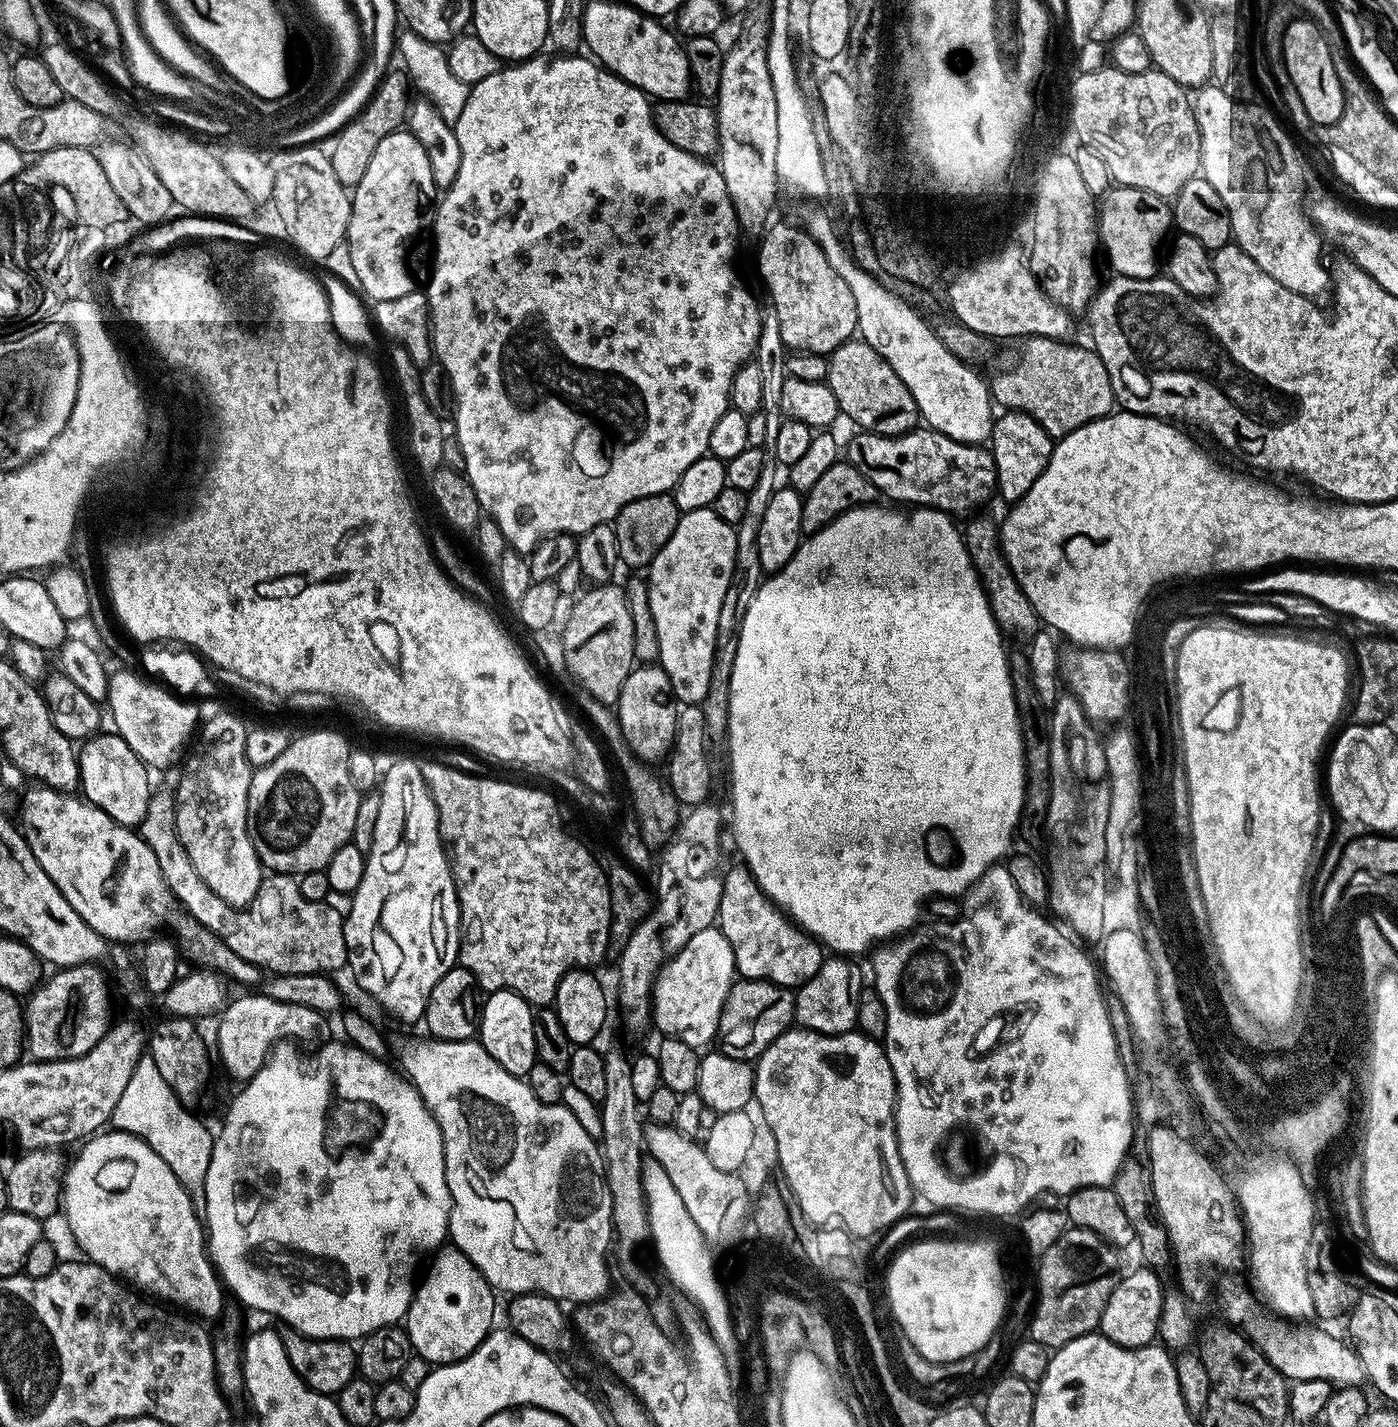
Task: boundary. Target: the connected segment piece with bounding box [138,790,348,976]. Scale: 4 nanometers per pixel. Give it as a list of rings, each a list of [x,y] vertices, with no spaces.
[[[153,791],[146,818],[138,833],[158,858],[162,878],[179,901],[179,906],[212,931],[218,939],[246,962],[254,963],[265,973],[336,974],[348,963],[344,917],[322,900],[302,898],[299,883],[287,874],[272,874],[260,885],[247,908],[232,908],[202,878],[190,862],[176,833],[176,797],[171,791]]]

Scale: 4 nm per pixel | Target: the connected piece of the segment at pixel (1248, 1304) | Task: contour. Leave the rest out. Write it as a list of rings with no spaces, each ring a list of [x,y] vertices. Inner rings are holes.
[[[1224,1276],[1214,1284],[1214,1296],[1220,1299],[1223,1319],[1229,1325],[1243,1330],[1248,1339],[1260,1349],[1260,1353],[1284,1375],[1289,1382],[1308,1379],[1324,1379],[1333,1386],[1342,1388],[1360,1388],[1365,1383],[1364,1367],[1351,1343],[1339,1340],[1320,1328],[1312,1326],[1293,1327],[1288,1322],[1260,1320],[1261,1305],[1250,1287],[1249,1281],[1240,1276]],[[1280,1323],[1280,1324],[1275,1324]],[[1296,1328],[1296,1329],[1292,1329]],[[1344,1343],[1344,1344],[1343,1344]]]

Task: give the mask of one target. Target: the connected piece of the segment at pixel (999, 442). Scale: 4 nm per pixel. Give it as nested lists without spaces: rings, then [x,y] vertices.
[[[1001,411],[995,417],[990,439],[990,451],[996,463],[998,496],[1008,500],[1007,502],[1021,500],[1026,490],[1030,490],[1030,486],[1038,482],[1038,474],[1046,470],[1053,447],[1054,437],[1046,434],[1046,430],[1042,430],[1042,426],[1034,422],[1034,418],[1024,412]]]

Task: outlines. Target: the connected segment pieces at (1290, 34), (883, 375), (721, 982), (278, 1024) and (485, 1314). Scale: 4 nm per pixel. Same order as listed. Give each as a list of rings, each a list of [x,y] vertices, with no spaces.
[[[1293,18],[1288,21],[1284,32],[1283,50],[1286,70],[1289,71],[1290,80],[1294,82],[1294,87],[1298,90],[1298,95],[1302,98],[1313,125],[1337,122],[1343,112],[1343,90],[1324,32],[1314,20]]]
[[[853,338],[838,346],[828,356],[828,389],[834,394],[841,413],[849,416],[857,425],[857,429],[865,432],[877,432],[883,436],[901,436],[903,432],[911,432],[918,424],[918,413],[915,400],[911,397],[910,390],[903,384],[898,374],[890,368],[877,350],[872,349],[864,339]]]
[[[711,926],[694,934],[687,944],[681,947],[664,962],[655,976],[651,992],[651,1017],[653,1025],[668,1038],[680,1039],[697,1050],[709,1047],[711,1041],[717,1037],[717,1028],[720,1025],[721,1012],[724,1009],[725,998],[728,996],[737,977],[734,952],[730,942],[722,934],[719,927]]]
[[[240,996],[232,1005],[229,1003],[218,1017],[214,1052],[220,1055],[225,1070],[239,1082],[247,1082],[264,1065],[268,1053],[277,1044],[296,1041],[301,1045],[312,1044],[304,1046],[316,1046],[325,1039],[325,1017],[321,1013],[310,1010],[310,1006],[294,1006],[269,996]]]
[[[444,1246],[431,1257],[432,1265],[428,1273],[415,1285],[412,1304],[408,1307],[406,1331],[412,1351],[421,1356],[431,1366],[453,1364],[466,1359],[477,1346],[493,1331],[492,1319],[496,1316],[497,1293],[486,1282],[486,1278],[476,1269],[474,1262],[462,1254],[455,1246]]]

